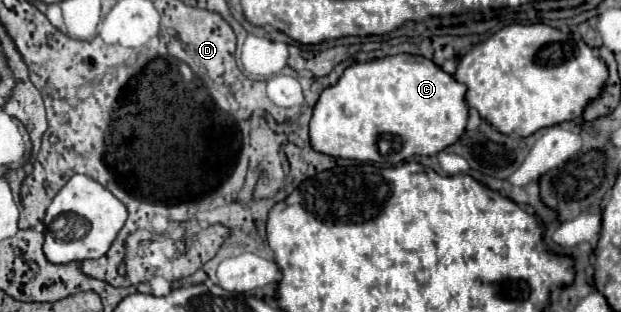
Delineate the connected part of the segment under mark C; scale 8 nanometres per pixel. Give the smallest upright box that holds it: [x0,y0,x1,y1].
[311,55,469,165]

